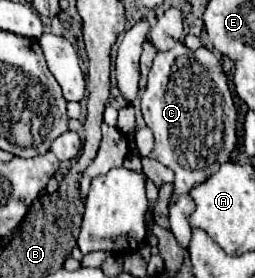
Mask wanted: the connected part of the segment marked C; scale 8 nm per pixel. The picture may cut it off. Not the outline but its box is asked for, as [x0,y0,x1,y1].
[141,42,237,248]

